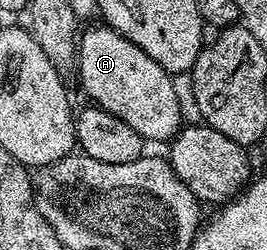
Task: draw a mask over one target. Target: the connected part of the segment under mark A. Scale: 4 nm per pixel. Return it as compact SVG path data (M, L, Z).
M97 23L93 29L86 30L85 28L79 34L74 69L76 73L80 72L80 85L84 88L85 95L93 97L96 100L93 102L110 115L118 115L118 119L130 123L130 127L134 127L134 131L138 131L138 135L143 137L145 142L164 141L164 143L168 143L180 132L182 118L178 95L174 91L172 82L173 74L158 67L158 63L154 63L154 59L150 59L150 55L146 55L146 51L142 51L142 47L134 47L134 43L130 43L130 39L118 35L118 31L109 29L103 23Z

